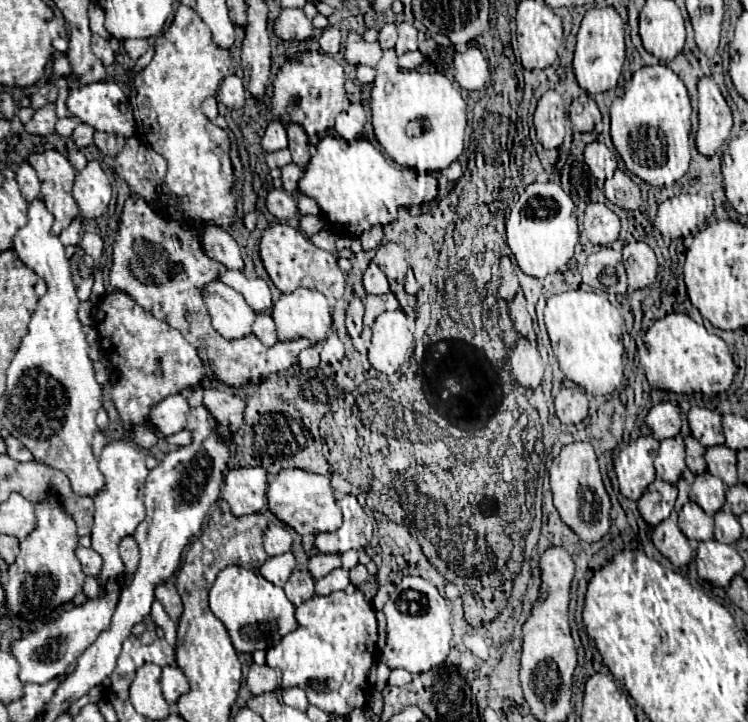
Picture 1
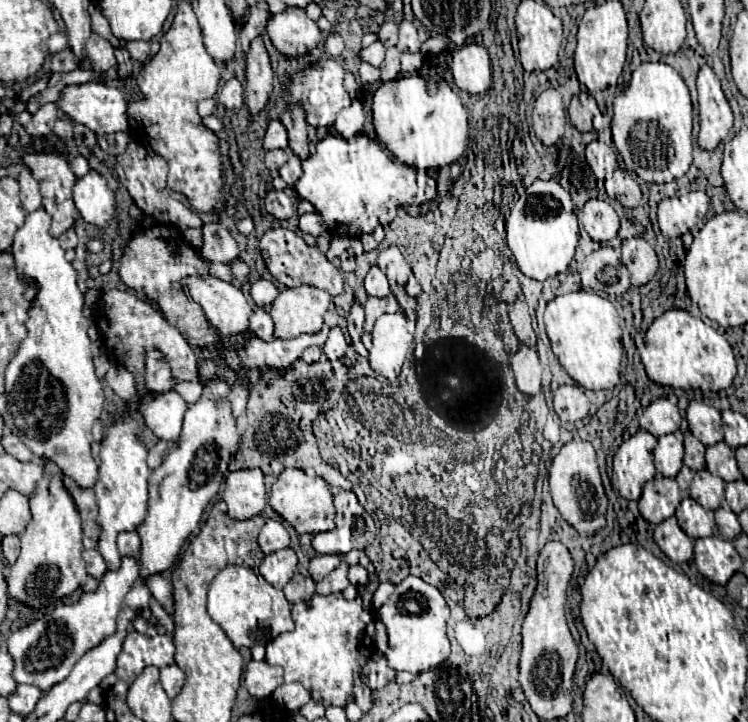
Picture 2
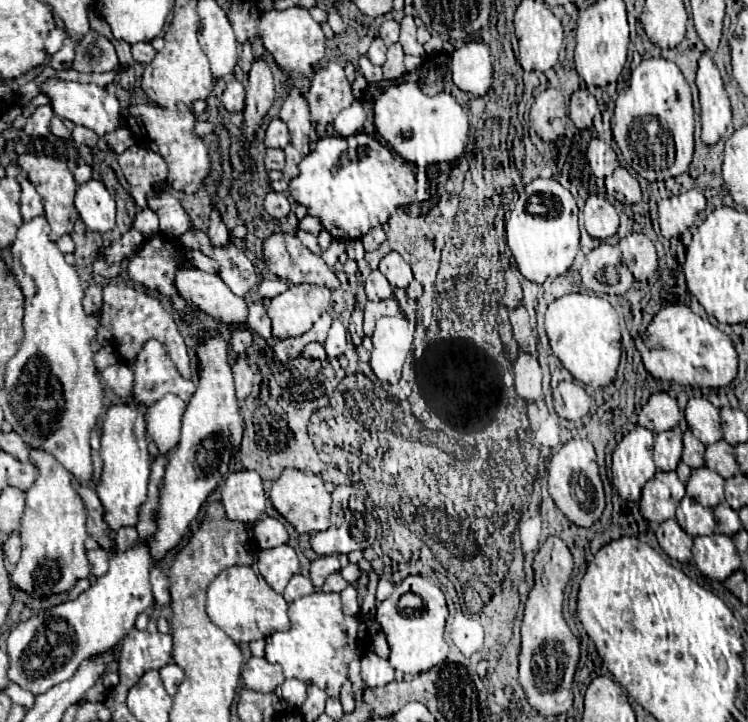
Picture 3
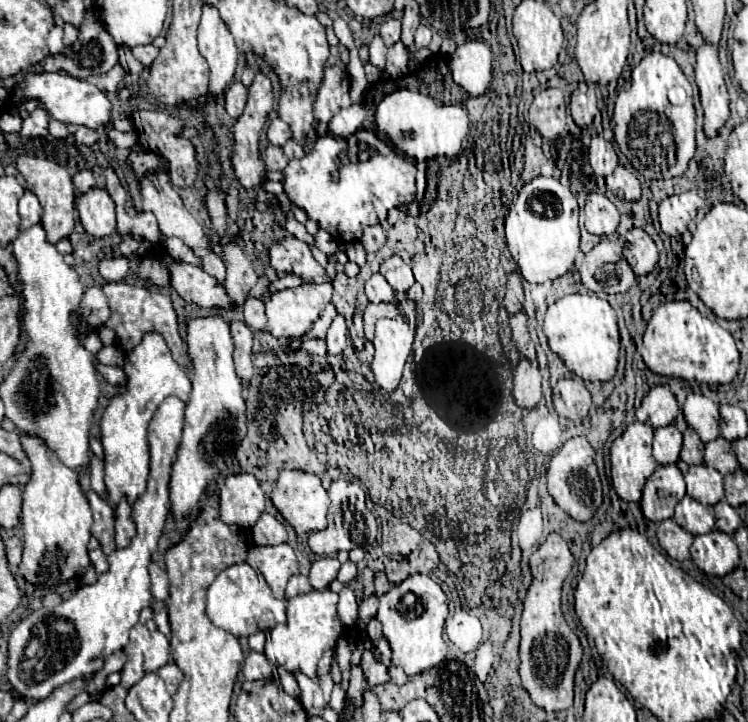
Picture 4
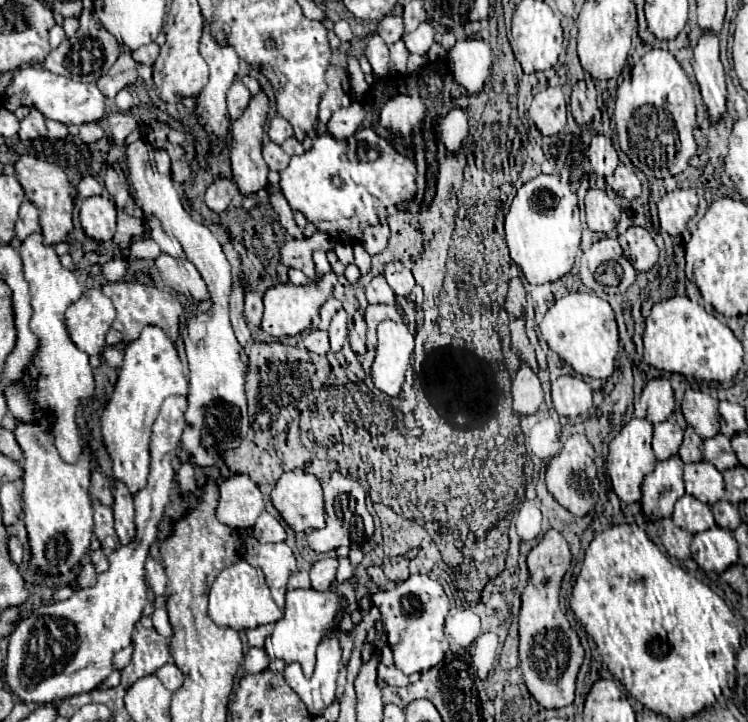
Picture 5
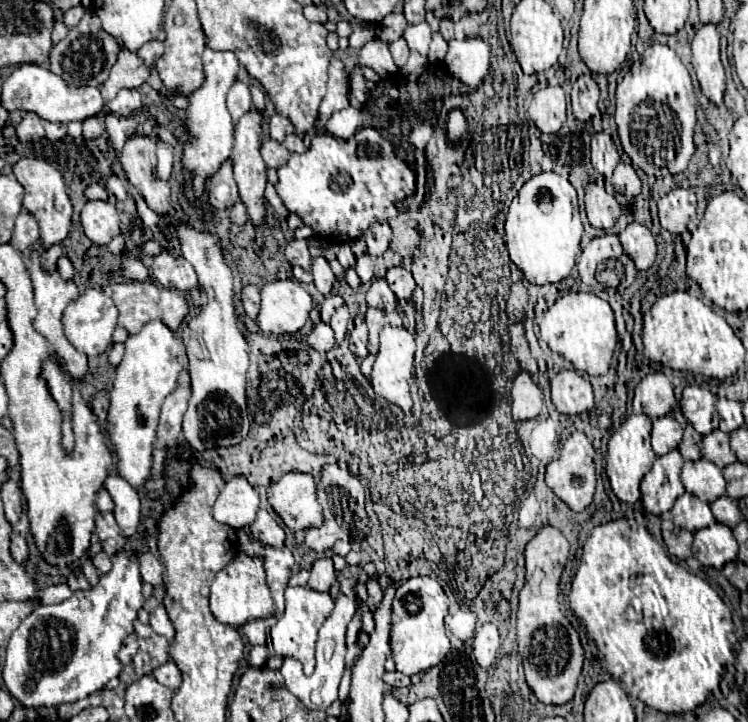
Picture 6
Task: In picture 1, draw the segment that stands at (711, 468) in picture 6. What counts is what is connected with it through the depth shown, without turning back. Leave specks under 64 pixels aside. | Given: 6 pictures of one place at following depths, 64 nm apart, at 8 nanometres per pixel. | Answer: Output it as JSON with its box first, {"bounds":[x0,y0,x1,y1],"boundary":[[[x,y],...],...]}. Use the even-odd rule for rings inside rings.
{"bounds":[690,472,724,516],"boundary":[[[710,472],[698,474],[690,488],[690,500],[696,502],[706,514],[714,516],[724,504],[724,482],[710,476]]]}

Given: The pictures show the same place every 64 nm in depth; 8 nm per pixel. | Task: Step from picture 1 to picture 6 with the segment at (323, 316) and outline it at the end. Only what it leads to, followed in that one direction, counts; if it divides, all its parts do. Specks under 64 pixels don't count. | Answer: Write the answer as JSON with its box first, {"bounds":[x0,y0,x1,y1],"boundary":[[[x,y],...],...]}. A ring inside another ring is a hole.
{"bounds":[256,280,312,334],"boundary":[[[274,280],[260,290],[262,304],[256,324],[266,334],[298,332],[310,310],[312,298],[296,280]]]}

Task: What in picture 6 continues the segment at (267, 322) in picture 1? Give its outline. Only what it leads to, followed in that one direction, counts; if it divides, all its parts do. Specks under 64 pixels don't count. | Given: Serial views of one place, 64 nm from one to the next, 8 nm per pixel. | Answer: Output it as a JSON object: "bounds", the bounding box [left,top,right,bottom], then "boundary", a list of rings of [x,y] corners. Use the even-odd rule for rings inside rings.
{"bounds":[240,284,260,320],"boundary":[[[252,284],[242,286],[242,290],[240,290],[240,302],[244,306],[246,316],[254,320],[256,314],[258,314],[258,308],[260,308],[260,292],[258,292],[258,288],[252,286]]]}

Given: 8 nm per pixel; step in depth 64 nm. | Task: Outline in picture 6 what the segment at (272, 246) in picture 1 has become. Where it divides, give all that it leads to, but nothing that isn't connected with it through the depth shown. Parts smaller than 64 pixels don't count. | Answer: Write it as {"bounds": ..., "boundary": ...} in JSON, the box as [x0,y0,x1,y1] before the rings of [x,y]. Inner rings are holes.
{"bounds":[286,240,314,270],"boundary":[[[290,240],[286,246],[286,260],[292,266],[302,266],[304,270],[310,270],[312,258],[308,252],[308,246],[314,244],[314,240]]]}

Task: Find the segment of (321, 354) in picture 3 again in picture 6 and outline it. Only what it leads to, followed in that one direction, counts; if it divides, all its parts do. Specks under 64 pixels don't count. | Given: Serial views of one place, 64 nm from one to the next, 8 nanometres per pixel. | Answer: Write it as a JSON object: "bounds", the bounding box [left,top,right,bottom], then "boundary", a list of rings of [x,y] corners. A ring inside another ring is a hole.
{"bounds":[306,322,334,352],"boundary":[[[320,322],[320,324],[316,324],[316,326],[312,328],[312,332],[308,334],[306,342],[308,342],[310,346],[314,346],[316,350],[326,352],[326,350],[330,350],[330,348],[334,346],[334,330],[330,328],[330,324]]]}

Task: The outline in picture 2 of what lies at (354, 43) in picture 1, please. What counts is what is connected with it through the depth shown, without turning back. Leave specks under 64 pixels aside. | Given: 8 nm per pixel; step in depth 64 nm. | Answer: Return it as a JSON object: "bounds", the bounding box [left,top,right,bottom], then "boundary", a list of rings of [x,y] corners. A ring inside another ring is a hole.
{"bounds":[360,40,386,66],"boundary":[[[376,40],[368,48],[360,50],[360,58],[366,60],[368,64],[372,64],[372,66],[380,66],[384,62],[384,54],[386,54],[386,48],[384,48],[384,44],[380,40]]]}

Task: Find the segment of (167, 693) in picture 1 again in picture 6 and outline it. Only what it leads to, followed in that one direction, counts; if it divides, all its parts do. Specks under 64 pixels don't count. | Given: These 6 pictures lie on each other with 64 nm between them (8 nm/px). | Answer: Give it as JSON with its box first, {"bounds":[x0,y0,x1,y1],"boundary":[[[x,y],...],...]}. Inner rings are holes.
{"bounds":[152,658,182,690],"boundary":[[[170,658],[166,664],[162,664],[162,666],[158,666],[154,672],[152,672],[152,676],[160,682],[160,684],[164,684],[164,686],[168,686],[168,688],[172,688],[172,690],[176,690],[180,684],[182,684],[182,674],[180,674],[180,670],[178,670],[178,666],[176,666],[176,662]]]}

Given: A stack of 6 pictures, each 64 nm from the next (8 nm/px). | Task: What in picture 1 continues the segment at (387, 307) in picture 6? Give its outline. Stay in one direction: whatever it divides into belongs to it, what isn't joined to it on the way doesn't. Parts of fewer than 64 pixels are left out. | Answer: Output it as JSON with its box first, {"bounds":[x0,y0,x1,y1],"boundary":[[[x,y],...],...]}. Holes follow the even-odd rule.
{"bounds":[364,262,390,296],"boundary":[[[372,262],[372,264],[368,266],[368,270],[364,272],[364,288],[366,288],[368,294],[376,294],[376,296],[390,292],[388,280],[386,280],[384,272],[382,272],[374,262]]]}

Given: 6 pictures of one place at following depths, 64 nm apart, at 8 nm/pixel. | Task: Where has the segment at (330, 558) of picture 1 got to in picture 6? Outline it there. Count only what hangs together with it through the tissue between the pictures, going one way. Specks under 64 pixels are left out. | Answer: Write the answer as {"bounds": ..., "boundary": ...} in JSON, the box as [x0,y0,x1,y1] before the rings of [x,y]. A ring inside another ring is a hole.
{"bounds":[308,558,336,592],"boundary":[[[320,558],[314,562],[310,570],[310,582],[308,586],[316,592],[328,592],[330,586],[336,582],[336,572],[330,558]]]}

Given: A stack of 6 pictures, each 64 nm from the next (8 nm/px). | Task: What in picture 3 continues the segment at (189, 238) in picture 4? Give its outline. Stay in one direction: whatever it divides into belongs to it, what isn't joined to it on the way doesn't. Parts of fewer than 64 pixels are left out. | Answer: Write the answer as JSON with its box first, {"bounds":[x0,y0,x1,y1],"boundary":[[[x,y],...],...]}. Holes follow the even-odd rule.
{"bounds":[148,186,194,238],"boundary":[[[166,186],[166,192],[162,192],[162,196],[150,196],[148,208],[158,214],[160,232],[166,236],[180,238],[184,232],[194,228],[190,214],[184,210],[180,200],[168,186]]]}

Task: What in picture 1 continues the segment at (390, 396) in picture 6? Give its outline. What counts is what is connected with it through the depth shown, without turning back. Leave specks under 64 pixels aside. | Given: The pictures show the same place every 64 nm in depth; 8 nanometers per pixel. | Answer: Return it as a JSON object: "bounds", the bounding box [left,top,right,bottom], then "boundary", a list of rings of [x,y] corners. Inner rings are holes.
{"bounds":[368,310,414,376],"boundary":[[[402,310],[382,312],[372,326],[368,360],[378,372],[392,376],[408,358],[412,344],[414,338],[408,328],[406,314]]]}

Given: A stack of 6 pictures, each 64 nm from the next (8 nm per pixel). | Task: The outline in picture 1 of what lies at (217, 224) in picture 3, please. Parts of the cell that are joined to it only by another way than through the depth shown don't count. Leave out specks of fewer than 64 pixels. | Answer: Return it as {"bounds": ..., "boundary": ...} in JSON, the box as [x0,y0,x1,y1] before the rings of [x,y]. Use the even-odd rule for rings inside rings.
{"bounds":[202,228,244,270],"boundary":[[[206,228],[202,234],[202,246],[210,258],[218,260],[226,268],[232,268],[232,270],[244,268],[244,262],[240,258],[240,248],[226,230]]]}

